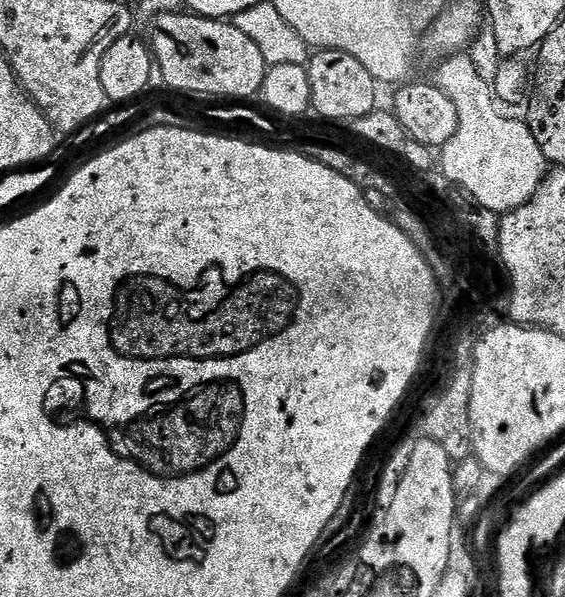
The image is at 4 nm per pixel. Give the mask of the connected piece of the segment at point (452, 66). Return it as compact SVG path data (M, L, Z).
M451 56L443 60L443 65L438 69L436 84L438 88L452 99L458 116L458 130L456 135L447 145L440 149L440 169L450 180L451 186L458 186L463 193L469 195L477 204L490 208L496 214L505 215L513 209L519 209L522 205L528 205L538 195L542 188L543 180L548 172L548 162L543 153L539 153L536 139L531 137L529 128L524 127L518 121L505 117L501 108L496 106L496 94L491 82L482 81L477 74L476 67L470 61L469 56Z

